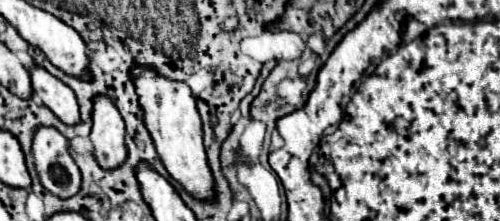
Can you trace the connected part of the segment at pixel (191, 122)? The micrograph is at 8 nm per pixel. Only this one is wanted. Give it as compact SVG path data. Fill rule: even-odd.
M133 70L135 88L139 94L139 104L145 112L145 124L157 146L161 162L165 164L171 178L175 178L183 190L187 190L195 200L215 198L215 178L207 162L207 154L201 138L201 118L195 106L195 96L191 88L183 82L171 82L159 78L153 70Z

